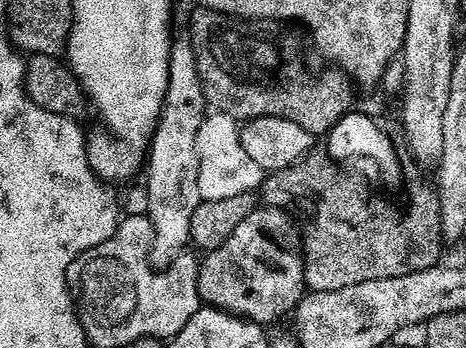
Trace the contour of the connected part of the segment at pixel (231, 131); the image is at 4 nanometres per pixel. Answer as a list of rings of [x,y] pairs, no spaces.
[[[209,112],[202,127],[198,127],[198,191],[205,201],[230,199],[230,195],[242,195],[259,190],[264,183],[266,170],[258,167],[242,147],[240,125],[235,117]]]

